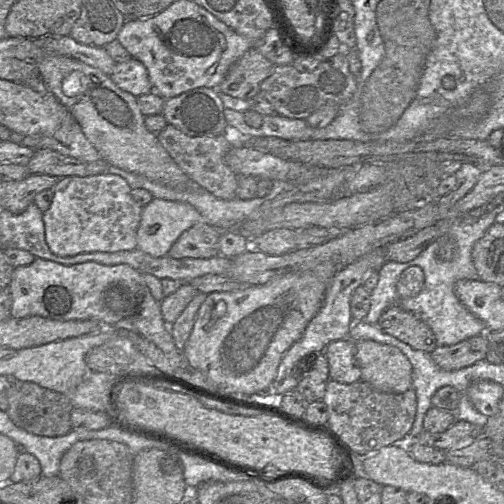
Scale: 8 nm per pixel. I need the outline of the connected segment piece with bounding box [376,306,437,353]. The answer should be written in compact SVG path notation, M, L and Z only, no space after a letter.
M398 306L387 308L376 324L383 332L416 350L432 353L437 347L431 328L416 315Z

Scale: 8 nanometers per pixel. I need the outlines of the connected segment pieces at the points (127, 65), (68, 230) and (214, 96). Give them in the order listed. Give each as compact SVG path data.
M134 58L126 62L116 63L109 76L119 88L135 97L150 93L153 90L146 67Z
M102 173L92 176L68 176L58 179L53 186L50 207L43 212L45 240L52 253L61 257L82 253L117 252L137 249L137 229L142 208L131 196L129 184L120 176Z
M199 87L165 100L162 114L171 124L190 137L215 137L227 131L225 107L218 87Z

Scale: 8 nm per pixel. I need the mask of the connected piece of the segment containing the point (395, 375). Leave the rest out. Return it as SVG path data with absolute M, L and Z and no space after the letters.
M373 340L357 341L356 348L362 381L391 394L412 388L412 365L398 348Z

